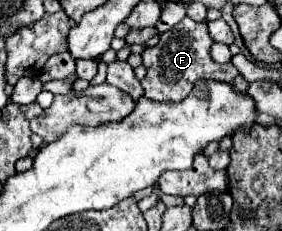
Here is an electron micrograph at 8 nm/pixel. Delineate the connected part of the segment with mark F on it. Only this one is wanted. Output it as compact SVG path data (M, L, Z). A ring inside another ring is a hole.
M184 17L174 29L162 33L160 41L142 53L146 77L140 81L140 85L144 87L144 95L150 101L158 101L158 103L180 103L192 91L194 83L200 79L224 81L224 83L230 83L234 91L236 89L246 91L248 81L240 77L234 65L218 65L212 61L210 57L212 43L214 41L208 35L206 23L196 23L190 17Z

